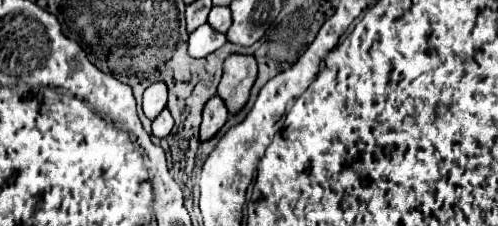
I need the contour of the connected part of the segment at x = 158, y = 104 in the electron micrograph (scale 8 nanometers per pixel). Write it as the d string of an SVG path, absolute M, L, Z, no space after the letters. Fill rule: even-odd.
M155 82L143 94L143 112L149 120L155 120L167 104L167 84Z

